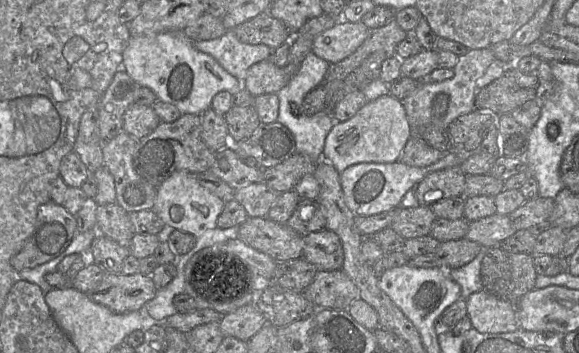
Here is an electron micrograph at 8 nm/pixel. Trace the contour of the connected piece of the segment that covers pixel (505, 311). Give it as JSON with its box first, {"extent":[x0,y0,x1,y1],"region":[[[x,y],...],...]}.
{"extent":[466,289,520,333],"region":[[[483,289],[471,294],[466,305],[472,327],[480,333],[507,333],[520,328],[514,304]]]}

